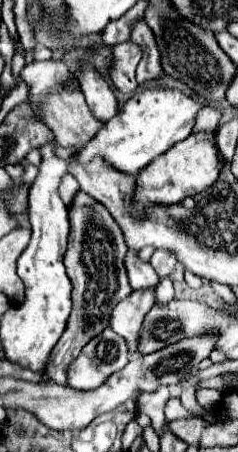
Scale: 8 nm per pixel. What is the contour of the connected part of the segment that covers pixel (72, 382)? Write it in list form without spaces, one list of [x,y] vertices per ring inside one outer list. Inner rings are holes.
[[[108,327],[98,339],[92,339],[70,365],[68,385],[78,391],[96,389],[128,363],[128,355],[126,341]]]

